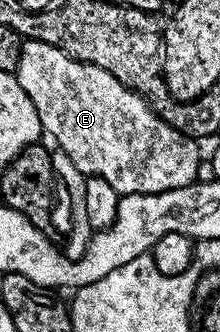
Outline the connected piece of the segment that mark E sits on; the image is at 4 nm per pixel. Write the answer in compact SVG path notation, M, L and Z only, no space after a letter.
M27 39L22 43L16 74L18 84L24 93L28 93L32 105L36 105L43 132L58 142L55 143L57 150L68 153L82 175L98 175L108 181L119 197L180 189L199 178L198 166L204 163L204 159L198 156L199 144L191 136L181 135L176 128L165 123L141 95L116 81L112 73L96 65L76 61L44 41Z

